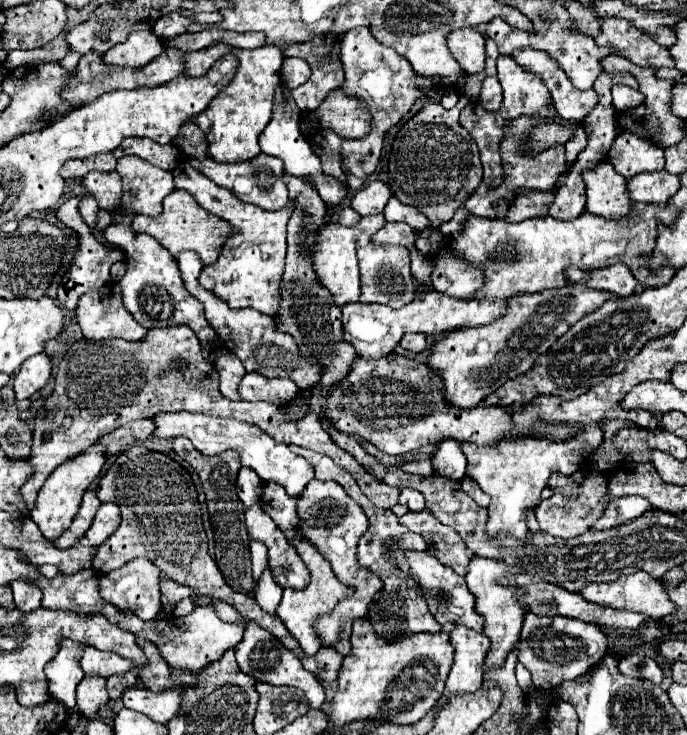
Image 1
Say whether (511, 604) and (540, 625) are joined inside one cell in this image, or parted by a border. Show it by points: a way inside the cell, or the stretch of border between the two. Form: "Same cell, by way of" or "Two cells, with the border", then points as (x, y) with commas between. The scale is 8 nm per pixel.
Two cells, with the border (517, 649), (519, 645), (524, 617), (528, 611)

